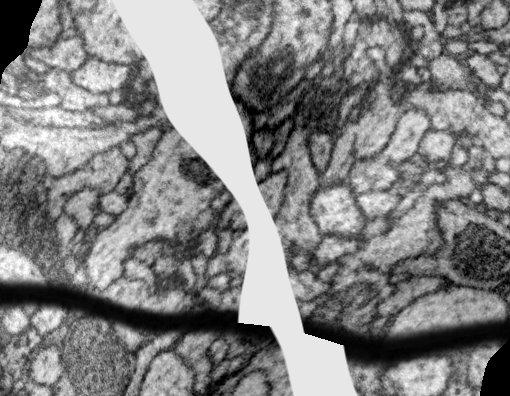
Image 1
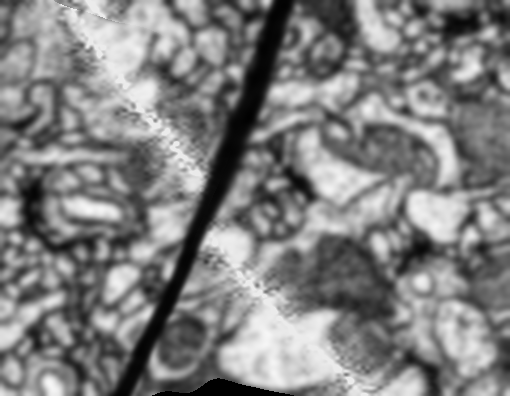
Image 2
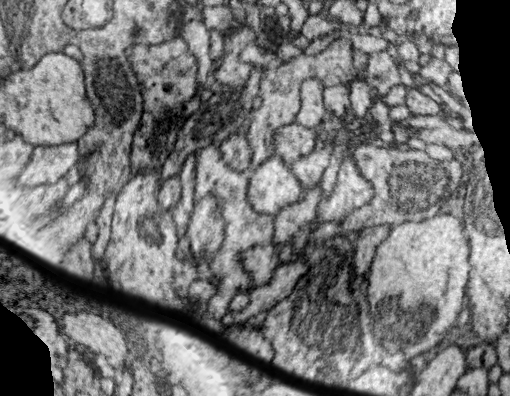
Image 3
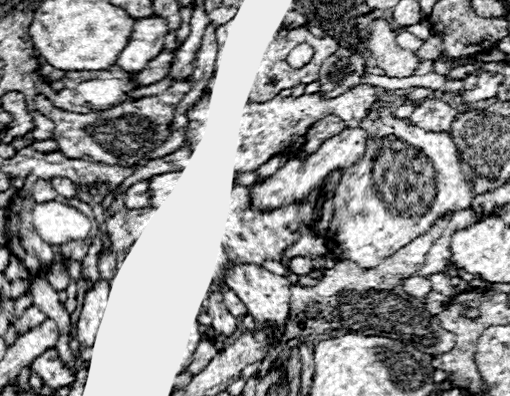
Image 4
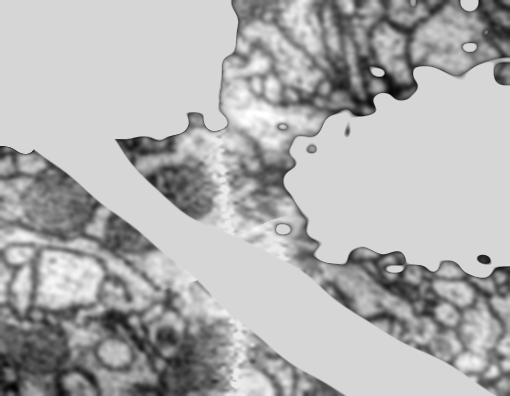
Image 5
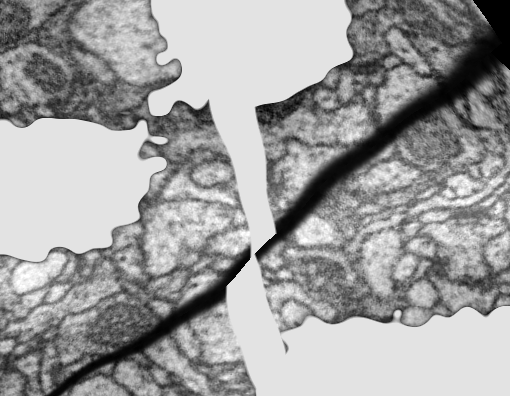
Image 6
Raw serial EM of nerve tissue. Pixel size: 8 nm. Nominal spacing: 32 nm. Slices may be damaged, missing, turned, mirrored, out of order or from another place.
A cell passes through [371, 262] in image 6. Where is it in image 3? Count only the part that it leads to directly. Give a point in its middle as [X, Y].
[90, 330]

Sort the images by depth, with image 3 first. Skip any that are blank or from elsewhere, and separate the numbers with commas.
3, 1, 5, 2, 4, 6

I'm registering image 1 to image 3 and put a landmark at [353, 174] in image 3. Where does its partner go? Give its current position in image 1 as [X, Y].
[422, 223]

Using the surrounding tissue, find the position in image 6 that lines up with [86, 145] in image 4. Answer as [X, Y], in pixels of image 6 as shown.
[82, 323]

